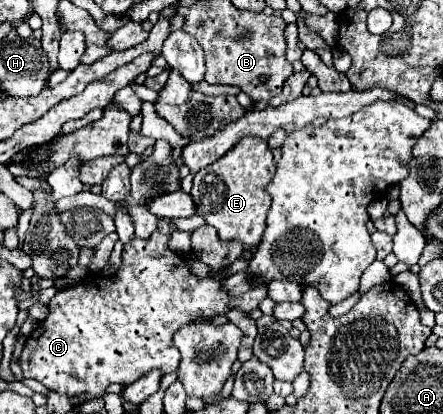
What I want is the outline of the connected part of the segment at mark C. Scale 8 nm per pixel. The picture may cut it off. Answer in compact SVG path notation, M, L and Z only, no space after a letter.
M160 220L160 222L158 222L158 228L152 232L150 238L146 238L146 240L142 240L142 238L132 238L132 240L124 246L122 266L120 266L114 274L106 276L106 274L102 274L102 272L96 272L96 274L90 274L86 280L82 280L82 282L74 284L74 286L60 288L60 290L56 292L56 296L50 300L50 304L48 304L48 310L50 310L48 318L42 320L42 322L38 324L38 328L26 338L24 350L22 350L22 354L18 356L18 364L20 364L22 372L24 372L24 378L34 378L34 380L38 380L40 384L44 384L48 390L58 392L58 394L66 394L66 396L78 396L78 394L98 396L98 394L102 394L112 382L132 384L134 380L138 380L138 376L144 376L144 374L148 374L148 372L154 370L154 368L158 368L158 370L162 370L162 372L174 372L174 370L178 370L180 352L178 352L178 350L174 348L174 344L172 344L174 332L178 332L178 328L182 328L182 326L186 326L186 324L192 324L192 322L198 322L198 320L202 320L202 318L212 320L212 318L216 318L216 316L220 316L220 314L226 314L226 312L232 308L232 304L230 304L228 292L222 288L222 280L216 280L216 278L214 278L216 274L226 274L226 272L230 270L230 266L218 268L218 270L216 270L216 268L210 268L210 274L208 274L206 278L196 276L196 274L190 270L190 266L186 264L186 260L168 248L168 240L170 240L172 232L174 232L174 230L172 230L172 226L170 226L170 220Z

